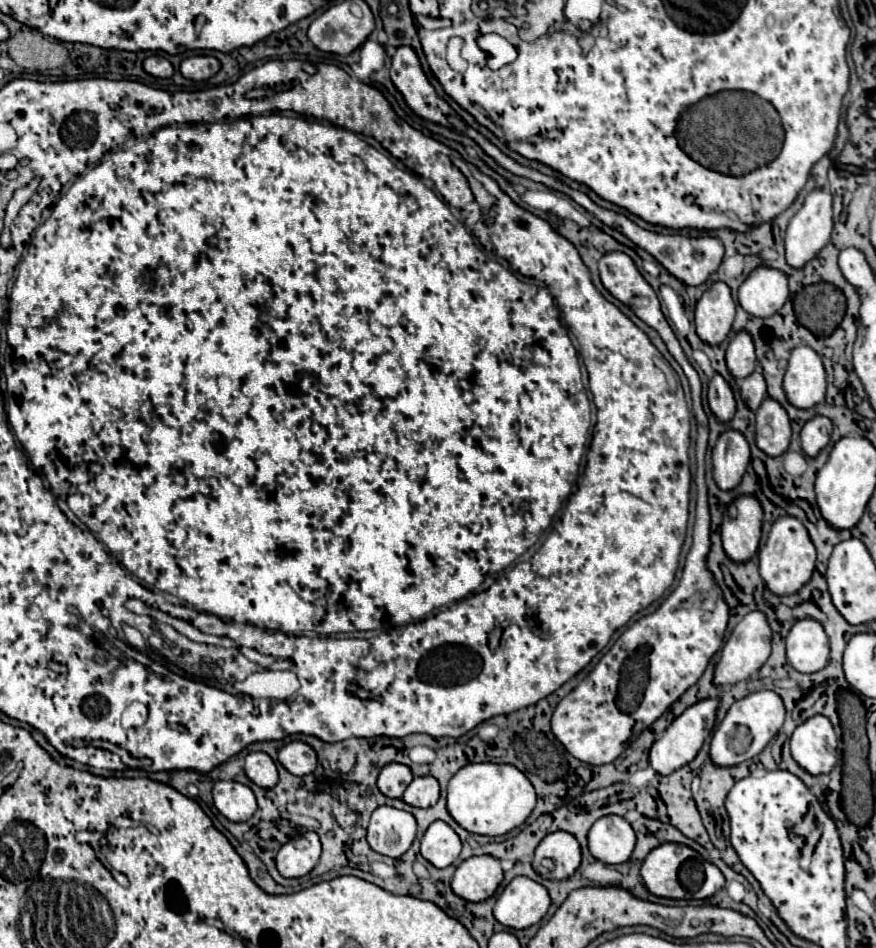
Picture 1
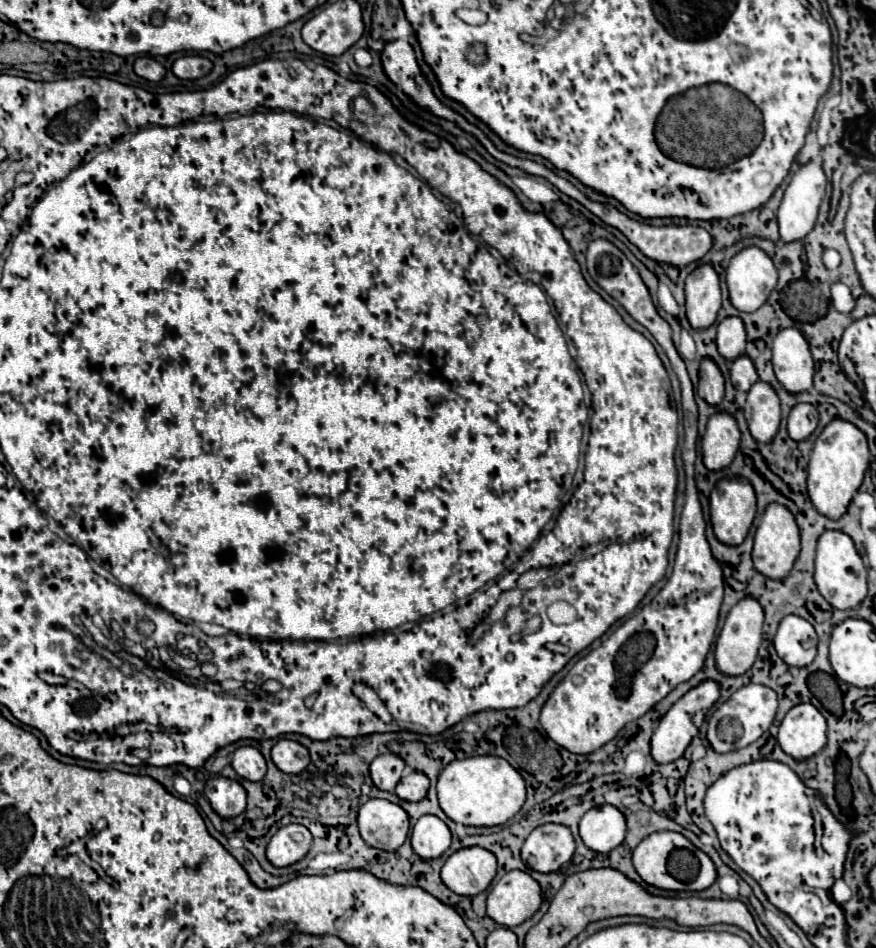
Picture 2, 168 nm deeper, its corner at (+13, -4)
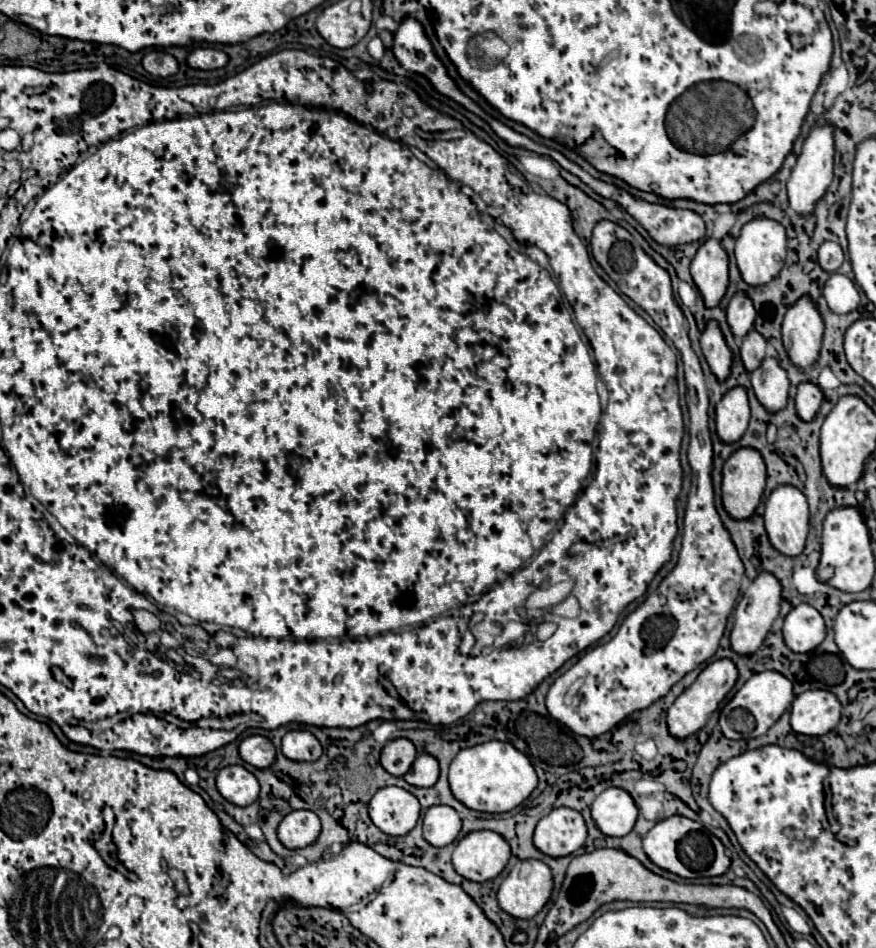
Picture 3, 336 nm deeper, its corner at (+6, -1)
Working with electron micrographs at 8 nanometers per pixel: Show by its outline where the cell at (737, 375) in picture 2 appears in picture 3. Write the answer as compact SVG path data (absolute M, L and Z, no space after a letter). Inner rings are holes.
M755 330L747 332L747 336L743 336L743 340L741 340L741 360L743 360L743 364L749 372L753 372L763 362L763 358L767 356L765 344L767 344L765 338L759 336L759 332L755 332Z

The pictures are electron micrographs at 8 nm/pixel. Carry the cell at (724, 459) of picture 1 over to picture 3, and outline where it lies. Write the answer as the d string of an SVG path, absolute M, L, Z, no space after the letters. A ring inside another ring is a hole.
M743 386L731 388L717 404L715 424L717 434L723 442L735 442L743 436L749 424L749 408L747 408L747 390Z

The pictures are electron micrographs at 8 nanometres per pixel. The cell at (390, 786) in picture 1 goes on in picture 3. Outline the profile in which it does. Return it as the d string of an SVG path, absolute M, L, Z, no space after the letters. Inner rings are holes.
M395 738L389 740L381 750L381 766L393 776L403 776L411 768L415 756L417 752L411 740Z

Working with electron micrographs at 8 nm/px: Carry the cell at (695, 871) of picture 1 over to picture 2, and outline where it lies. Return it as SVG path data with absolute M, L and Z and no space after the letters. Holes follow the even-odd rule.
M660 831L646 837L634 849L632 863L644 883L666 891L704 891L718 877L710 857L700 849L696 849L684 835L672 833L672 831Z

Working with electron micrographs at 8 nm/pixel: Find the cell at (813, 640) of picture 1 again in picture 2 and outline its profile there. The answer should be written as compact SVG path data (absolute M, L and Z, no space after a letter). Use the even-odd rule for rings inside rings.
M788 615L780 621L780 627L778 627L778 633L774 635L774 647L776 647L776 653L778 657L790 665L790 667L808 667L814 657L816 657L816 645L818 645L818 637L816 637L816 631L814 627L802 619L802 617L796 617L796 615Z

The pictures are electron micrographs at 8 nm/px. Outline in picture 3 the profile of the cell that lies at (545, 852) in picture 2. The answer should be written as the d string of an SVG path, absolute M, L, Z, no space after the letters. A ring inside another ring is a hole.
M553 808L535 828L535 846L553 858L569 856L583 846L587 824L573 808Z

